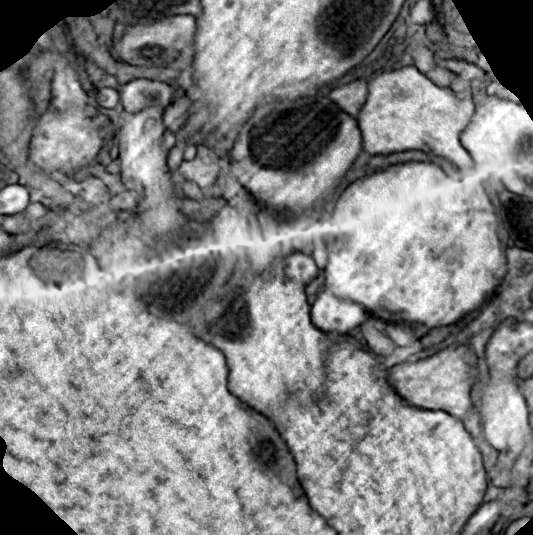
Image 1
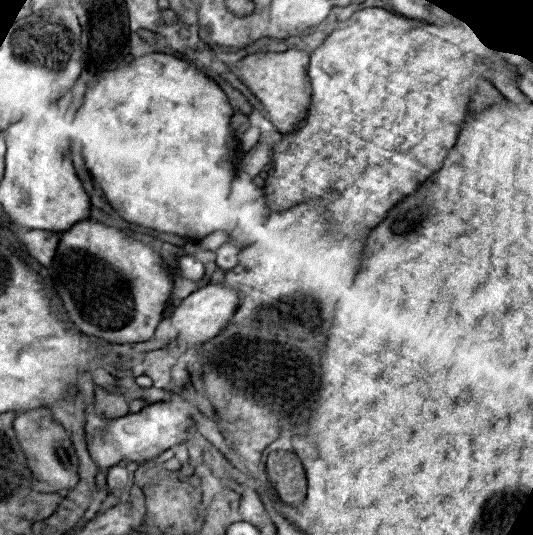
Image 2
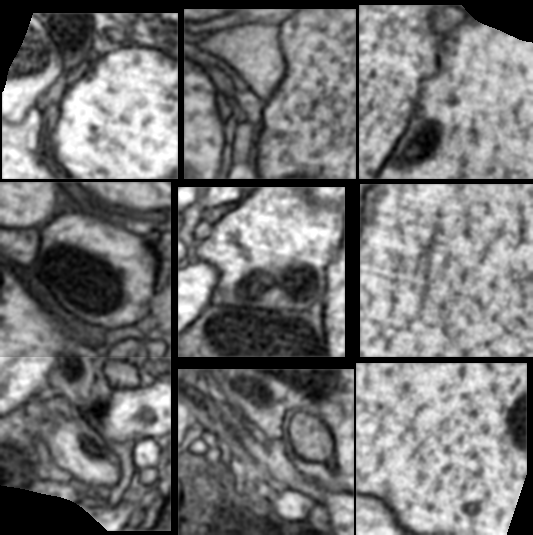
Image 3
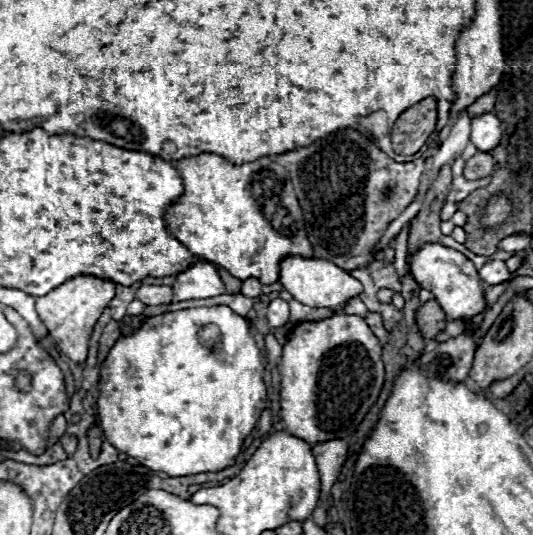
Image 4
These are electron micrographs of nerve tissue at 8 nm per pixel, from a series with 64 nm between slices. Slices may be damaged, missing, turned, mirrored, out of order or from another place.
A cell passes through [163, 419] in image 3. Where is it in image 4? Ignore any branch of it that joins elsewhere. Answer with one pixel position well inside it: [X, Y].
[447, 273]

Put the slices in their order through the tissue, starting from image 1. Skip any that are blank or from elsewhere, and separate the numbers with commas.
1, 2, 4, 3

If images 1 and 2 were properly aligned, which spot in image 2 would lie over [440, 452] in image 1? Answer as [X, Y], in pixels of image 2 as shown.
[349, 61]

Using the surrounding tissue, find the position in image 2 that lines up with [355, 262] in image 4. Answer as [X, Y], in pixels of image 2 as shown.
[197, 362]

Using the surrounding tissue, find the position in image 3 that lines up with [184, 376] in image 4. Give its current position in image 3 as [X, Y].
[155, 141]

